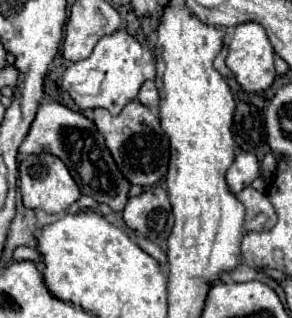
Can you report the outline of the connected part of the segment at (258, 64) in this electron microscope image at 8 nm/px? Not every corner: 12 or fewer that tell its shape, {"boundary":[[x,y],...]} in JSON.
{"boundary":[[260,24],[236,26],[226,66],[246,92],[274,82],[274,48]]}

